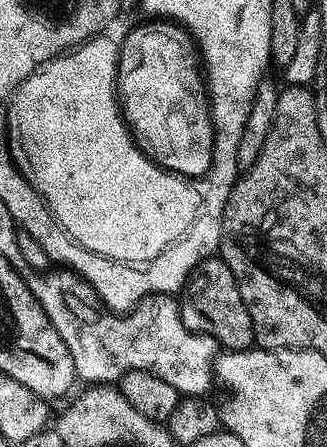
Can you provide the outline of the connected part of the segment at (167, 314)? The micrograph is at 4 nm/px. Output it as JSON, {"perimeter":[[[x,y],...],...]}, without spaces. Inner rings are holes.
{"perimeter":[[[56,270],[60,272],[52,272],[49,276],[39,276],[39,274],[33,274],[27,277],[28,288],[34,295],[36,300],[39,301],[40,305],[44,307],[44,313],[50,318],[50,322],[54,326],[54,330],[58,330],[58,334],[62,338],[62,342],[66,342],[66,346],[70,350],[70,358],[74,362],[74,370],[76,371],[77,377],[81,381],[87,382],[92,386],[108,386],[113,382],[119,381],[120,377],[126,375],[130,370],[146,370],[147,372],[153,372],[158,374],[158,378],[163,378],[165,382],[170,382],[170,386],[174,386],[179,392],[189,396],[205,395],[209,386],[213,385],[214,382],[214,362],[215,356],[218,352],[218,345],[213,336],[202,335],[190,331],[188,327],[182,322],[180,317],[180,306],[179,303],[171,295],[168,294],[153,294],[147,296],[144,300],[140,301],[135,308],[130,312],[123,314],[117,314],[111,310],[105,310],[98,303],[98,297],[91,284],[82,282],[81,277],[77,276],[75,272],[71,270]]]}

